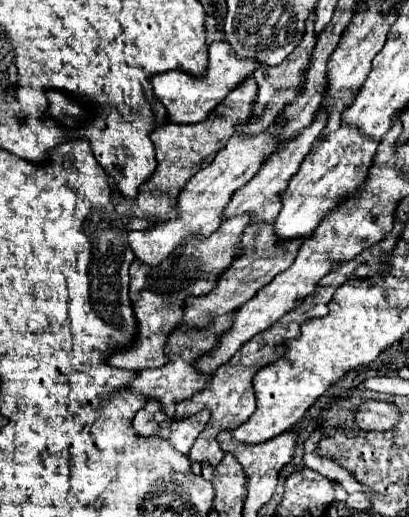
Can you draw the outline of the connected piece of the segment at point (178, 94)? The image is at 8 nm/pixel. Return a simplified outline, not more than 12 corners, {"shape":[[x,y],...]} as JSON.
{"shape":[[227,41],[208,46],[205,75],[151,77],[169,123],[201,123],[255,69]]}

